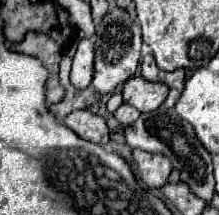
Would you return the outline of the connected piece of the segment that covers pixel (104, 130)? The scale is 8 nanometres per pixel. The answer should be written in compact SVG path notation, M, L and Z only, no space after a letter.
M79 110L79 112L71 112L63 124L67 128L71 128L75 134L79 134L81 138L95 142L99 146L107 146L109 144L109 128L105 124L105 118L99 114L93 114L89 110Z

